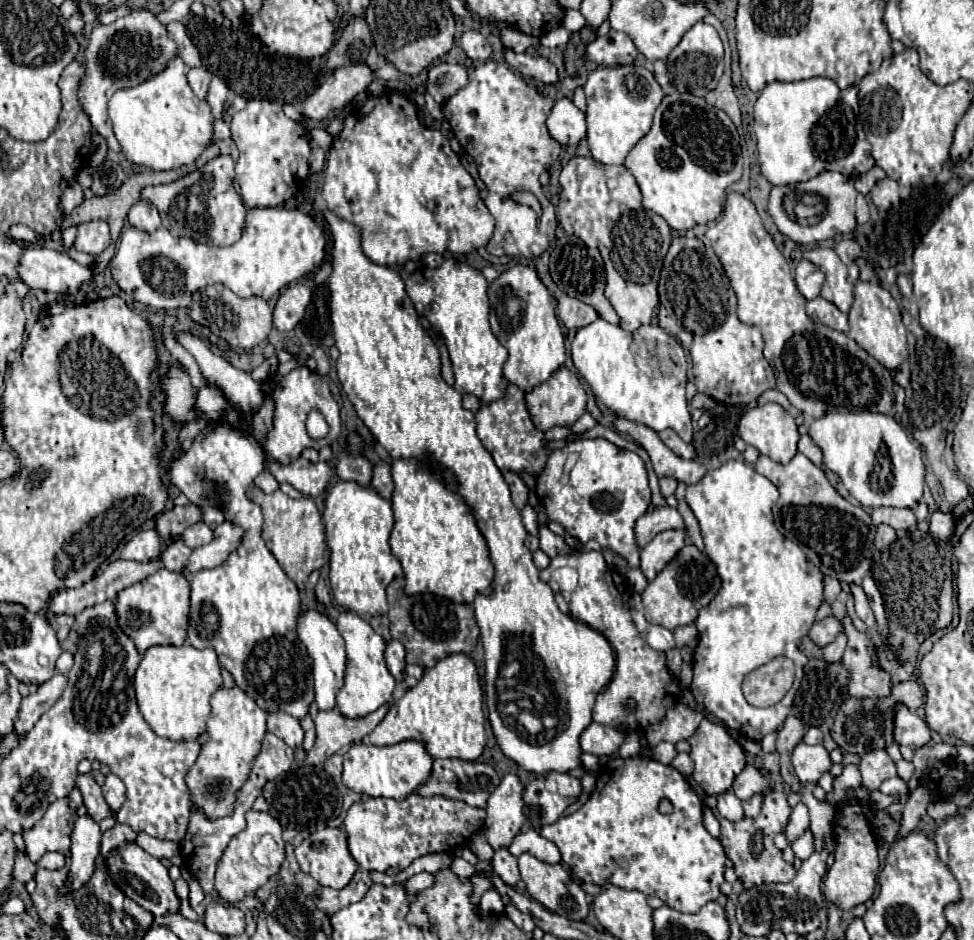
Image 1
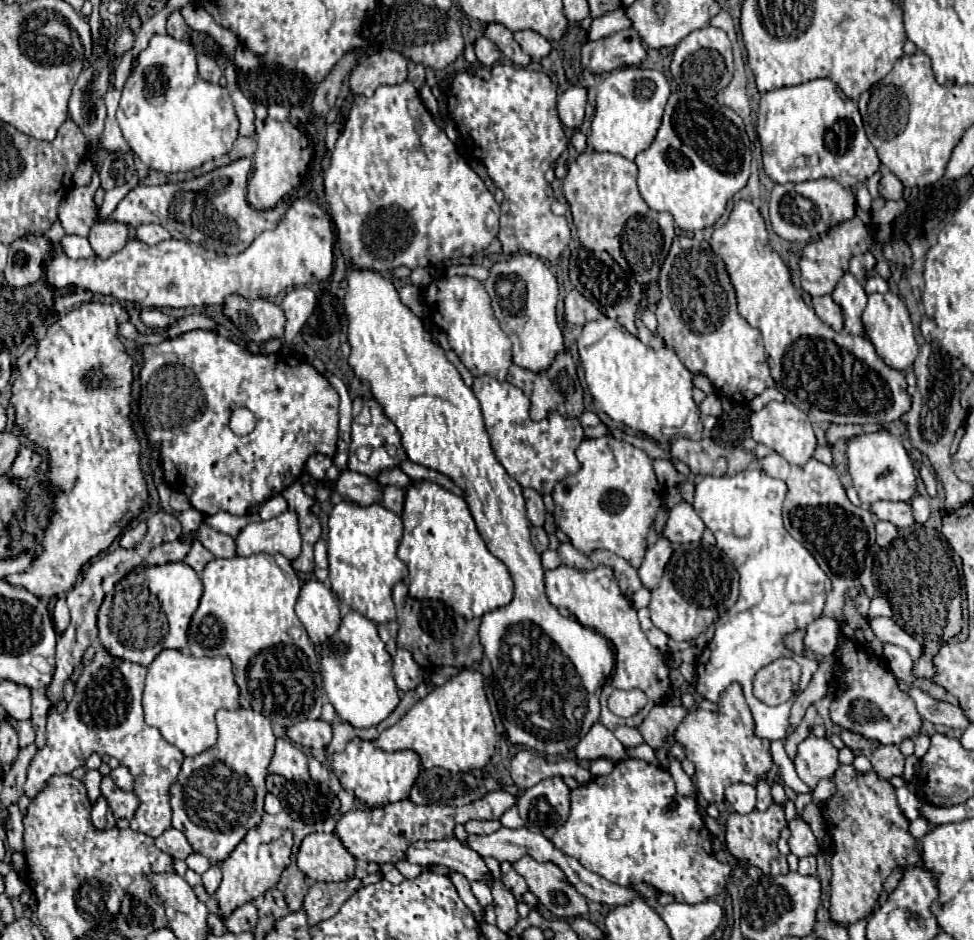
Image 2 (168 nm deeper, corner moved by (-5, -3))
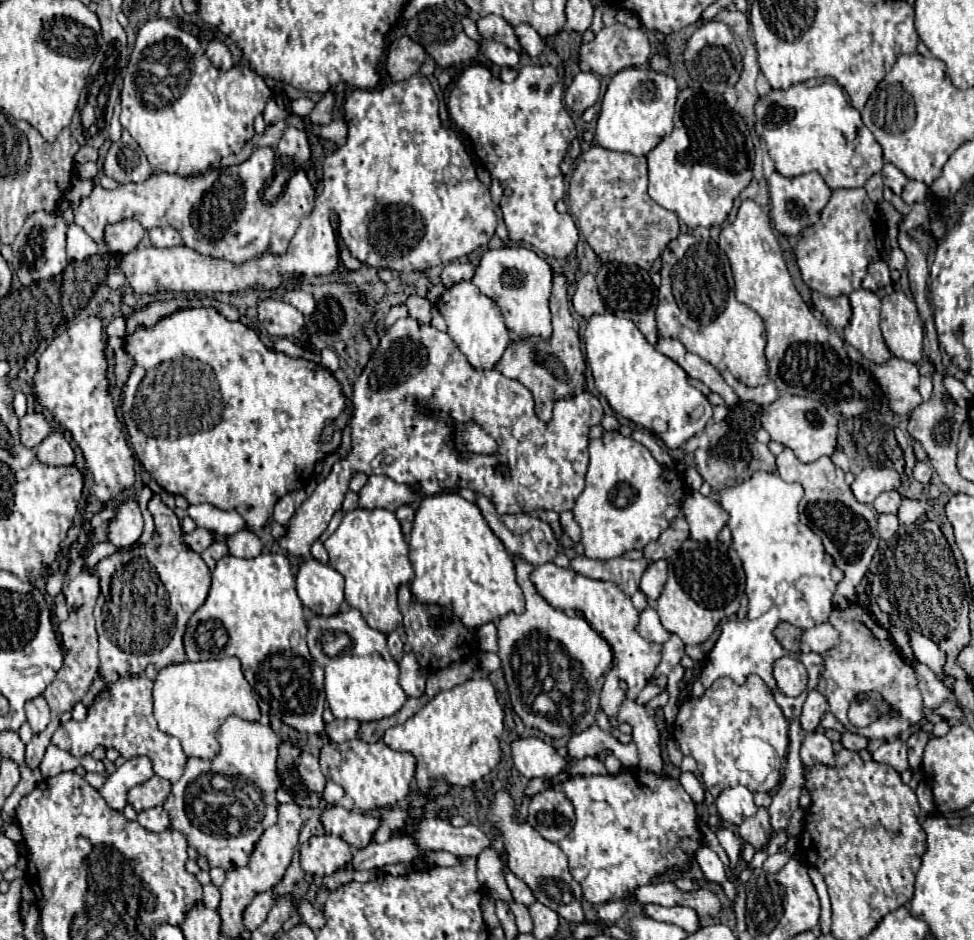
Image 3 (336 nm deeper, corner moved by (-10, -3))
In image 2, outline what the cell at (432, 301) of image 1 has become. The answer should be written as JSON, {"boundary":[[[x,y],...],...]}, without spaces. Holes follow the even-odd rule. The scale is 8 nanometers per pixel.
{"boundary":[[[453,276],[445,280],[433,280],[423,290],[423,298],[427,308],[431,310],[433,322],[447,332],[449,346],[465,364],[465,368],[473,376],[487,374],[497,380],[505,380],[507,368],[511,366],[511,342],[507,334],[501,330],[493,314],[491,298],[485,292],[483,282],[471,276]]]}

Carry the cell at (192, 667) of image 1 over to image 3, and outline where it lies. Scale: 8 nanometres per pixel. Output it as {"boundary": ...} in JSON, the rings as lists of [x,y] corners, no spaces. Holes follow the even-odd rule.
{"boundary":[[[238,658],[180,662],[162,668],[154,680],[154,718],[160,732],[180,740],[186,756],[210,760],[218,754],[218,730],[224,720],[236,714],[244,720],[258,720],[260,710],[252,696],[250,684],[244,680]]]}

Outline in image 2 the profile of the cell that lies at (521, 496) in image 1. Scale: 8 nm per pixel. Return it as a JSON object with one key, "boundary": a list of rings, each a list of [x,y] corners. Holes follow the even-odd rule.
{"boundary":[[[525,488],[523,490],[525,496],[525,508],[527,508],[527,518],[533,526],[543,526],[545,522],[545,506],[543,506],[543,498],[539,492]]]}

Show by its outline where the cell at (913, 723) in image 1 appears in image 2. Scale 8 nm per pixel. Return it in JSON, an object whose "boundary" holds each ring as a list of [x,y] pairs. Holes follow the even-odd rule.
{"boundary":[[[841,634],[837,658],[843,666],[843,674],[839,678],[841,694],[831,698],[831,720],[835,724],[839,724],[845,730],[853,730],[853,732],[865,736],[867,740],[879,742],[879,744],[901,744],[903,738],[915,738],[919,734],[923,720],[917,714],[913,698],[897,686],[897,678],[893,676],[893,672],[885,666],[885,662],[877,654],[867,650],[861,642]],[[855,700],[865,700],[867,712],[865,712],[863,724],[855,724],[849,716],[851,704]]]}

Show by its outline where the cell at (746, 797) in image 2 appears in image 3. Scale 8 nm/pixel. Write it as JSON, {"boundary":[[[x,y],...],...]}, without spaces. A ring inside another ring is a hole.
{"boundary":[[[746,786],[726,788],[716,798],[716,808],[720,818],[726,824],[734,824],[734,826],[738,826],[744,818],[754,816],[758,810],[758,806],[754,804],[754,792],[750,792]]]}

